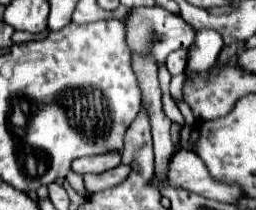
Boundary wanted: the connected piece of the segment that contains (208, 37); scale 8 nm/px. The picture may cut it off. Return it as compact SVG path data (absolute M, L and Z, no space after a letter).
M197 31L197 37L187 51L187 69L185 69L187 79L195 73L203 73L211 69L223 45L225 43L217 31Z

